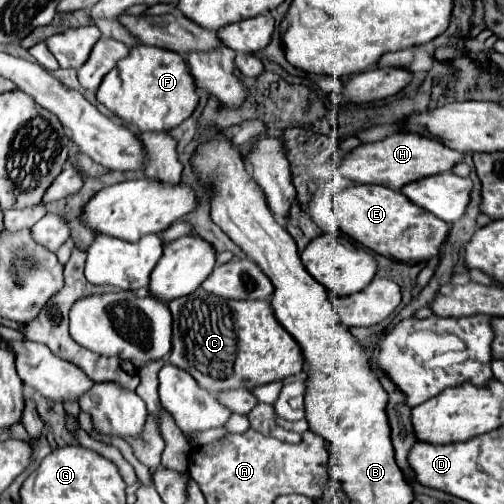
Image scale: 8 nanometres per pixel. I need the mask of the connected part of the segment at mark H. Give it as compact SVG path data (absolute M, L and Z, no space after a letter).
M399 132L399 134L387 136L379 142L359 144L351 152L343 154L339 160L337 174L351 180L353 184L381 184L381 186L387 186L391 190L399 190L407 182L447 172L459 160L463 160L463 154L443 146L439 140L425 138L419 134Z

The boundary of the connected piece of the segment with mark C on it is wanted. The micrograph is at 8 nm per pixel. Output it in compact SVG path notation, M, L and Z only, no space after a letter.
M203 288L195 290L185 298L177 298L169 302L169 310L173 314L173 350L169 354L169 362L185 372L189 372L197 384L213 394L235 390L247 384L249 390L275 382L299 376L303 372L303 354L295 338L279 324L273 314L269 300L223 300L213 294L205 294Z

